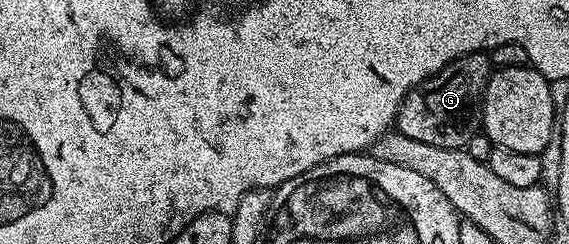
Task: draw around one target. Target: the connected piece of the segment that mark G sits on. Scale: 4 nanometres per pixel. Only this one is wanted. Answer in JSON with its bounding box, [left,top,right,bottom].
[396,52,491,149]

